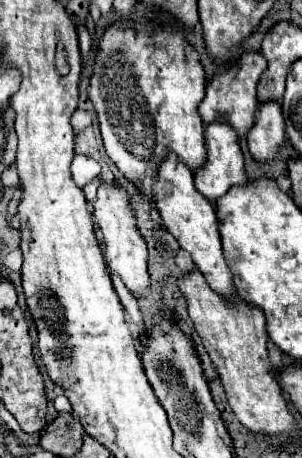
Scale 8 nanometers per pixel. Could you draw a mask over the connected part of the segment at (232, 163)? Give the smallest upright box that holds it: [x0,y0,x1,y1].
[194,122,248,204]

